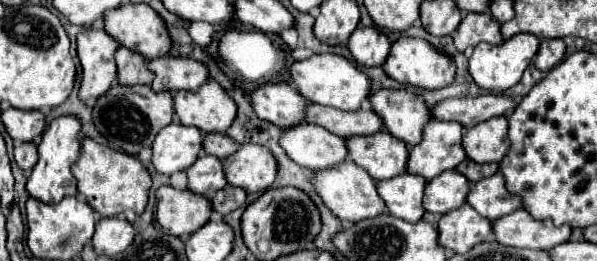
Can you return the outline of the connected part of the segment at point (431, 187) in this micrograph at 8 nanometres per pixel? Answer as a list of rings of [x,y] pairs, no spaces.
[[[457,169],[443,171],[439,177],[427,181],[423,207],[431,213],[445,215],[447,211],[465,205],[469,191],[471,183],[469,179],[465,179],[465,175],[461,175]]]

